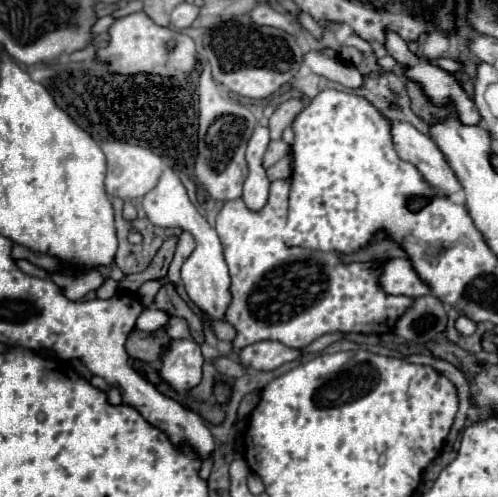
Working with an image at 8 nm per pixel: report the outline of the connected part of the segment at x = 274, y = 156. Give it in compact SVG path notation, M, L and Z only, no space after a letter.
M282 140L272 142L272 146L268 148L268 152L266 152L266 156L264 156L264 166L268 168L268 166L276 164L280 158L284 158L284 156L290 154L290 152L292 152L292 146L290 146L290 144L286 144L286 142L282 142Z

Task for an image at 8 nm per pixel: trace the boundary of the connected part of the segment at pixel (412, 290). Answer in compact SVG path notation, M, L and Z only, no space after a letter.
M396 258L388 262L382 270L380 284L388 294L404 294L412 298L430 294L428 284L420 282L420 276L416 270L412 270L412 262L408 262L408 258Z

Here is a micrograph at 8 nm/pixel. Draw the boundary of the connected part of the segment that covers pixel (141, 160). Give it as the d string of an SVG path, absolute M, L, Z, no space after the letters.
M104 142L102 150L106 154L106 164L108 164L106 192L110 196L118 196L122 200L132 200L132 198L142 198L152 188L156 188L160 174L164 172L164 164L162 164L160 156L152 154L148 148L132 146L126 142Z

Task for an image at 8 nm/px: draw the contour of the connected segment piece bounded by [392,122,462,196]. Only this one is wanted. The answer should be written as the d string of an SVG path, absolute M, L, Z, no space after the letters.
M396 122L392 124L392 142L400 158L412 162L420 170L420 174L424 174L424 180L442 194L448 196L462 188L444 154L430 136L418 132L406 122Z

